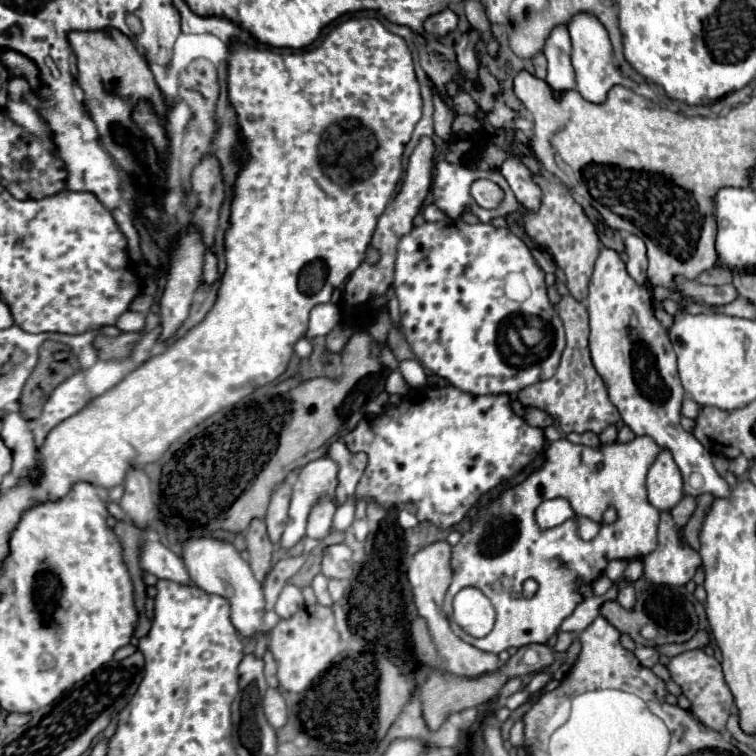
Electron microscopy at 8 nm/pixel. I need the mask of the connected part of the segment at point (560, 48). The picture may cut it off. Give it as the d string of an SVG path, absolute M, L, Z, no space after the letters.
M564 25L554 27L546 45L544 45L544 55L548 59L548 75L546 83L552 89L552 95L560 99L566 91L576 87L574 79L574 69L570 63L570 35Z

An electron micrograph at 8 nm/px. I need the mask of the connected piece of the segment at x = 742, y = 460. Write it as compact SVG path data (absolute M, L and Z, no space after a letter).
M739 456L731 460L729 470L737 477L746 473L750 467L750 462L744 457Z

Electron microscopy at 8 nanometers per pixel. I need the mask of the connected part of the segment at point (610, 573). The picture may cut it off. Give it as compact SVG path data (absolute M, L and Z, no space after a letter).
M612 559L612 561L608 561L608 565L606 565L606 569L604 569L604 575L606 575L610 581L618 581L618 577L622 577L626 565L628 565L626 559Z

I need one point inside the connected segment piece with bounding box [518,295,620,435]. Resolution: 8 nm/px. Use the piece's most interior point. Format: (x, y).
(577, 395)

